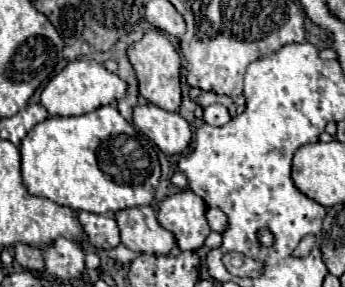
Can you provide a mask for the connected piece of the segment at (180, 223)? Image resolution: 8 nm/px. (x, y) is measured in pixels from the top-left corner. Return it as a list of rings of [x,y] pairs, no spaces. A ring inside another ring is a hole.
[[[184,188],[160,204],[158,222],[176,236],[180,250],[198,250],[210,234],[206,210],[206,202]]]

